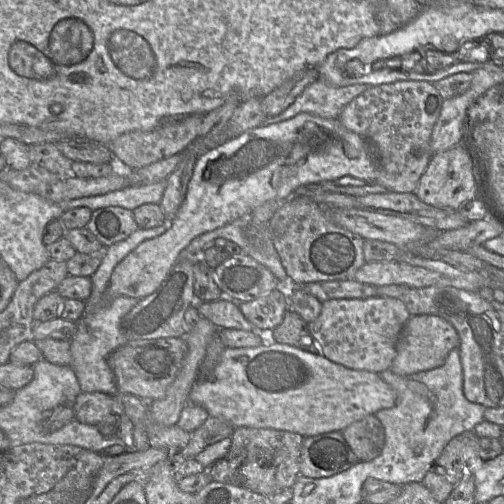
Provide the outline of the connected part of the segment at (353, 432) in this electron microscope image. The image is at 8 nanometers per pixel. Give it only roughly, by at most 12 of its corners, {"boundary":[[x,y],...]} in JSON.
{"boundary":[[375,414],[342,432],[358,461],[383,448],[384,428]]}

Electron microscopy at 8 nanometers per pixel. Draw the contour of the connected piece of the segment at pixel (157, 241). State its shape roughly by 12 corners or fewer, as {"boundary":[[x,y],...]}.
{"boundary":[[299,113],[198,157],[164,234],[116,265],[102,304],[153,293],[201,234],[300,186],[375,183],[338,118]]}

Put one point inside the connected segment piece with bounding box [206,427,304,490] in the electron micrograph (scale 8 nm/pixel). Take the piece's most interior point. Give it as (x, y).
(280, 448)

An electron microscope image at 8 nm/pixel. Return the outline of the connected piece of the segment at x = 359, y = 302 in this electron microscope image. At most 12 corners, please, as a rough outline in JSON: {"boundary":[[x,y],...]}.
{"boundary":[[398,298],[332,299],[308,329],[350,369],[390,369],[410,317]]}

